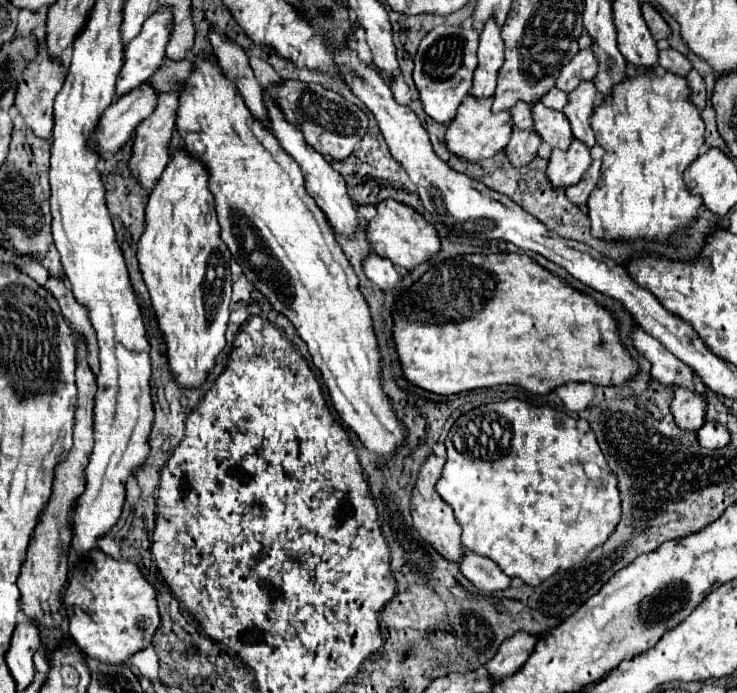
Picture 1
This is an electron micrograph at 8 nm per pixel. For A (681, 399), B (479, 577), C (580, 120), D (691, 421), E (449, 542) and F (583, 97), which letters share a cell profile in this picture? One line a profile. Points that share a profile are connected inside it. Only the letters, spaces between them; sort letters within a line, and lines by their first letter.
A D
B
C F
E

